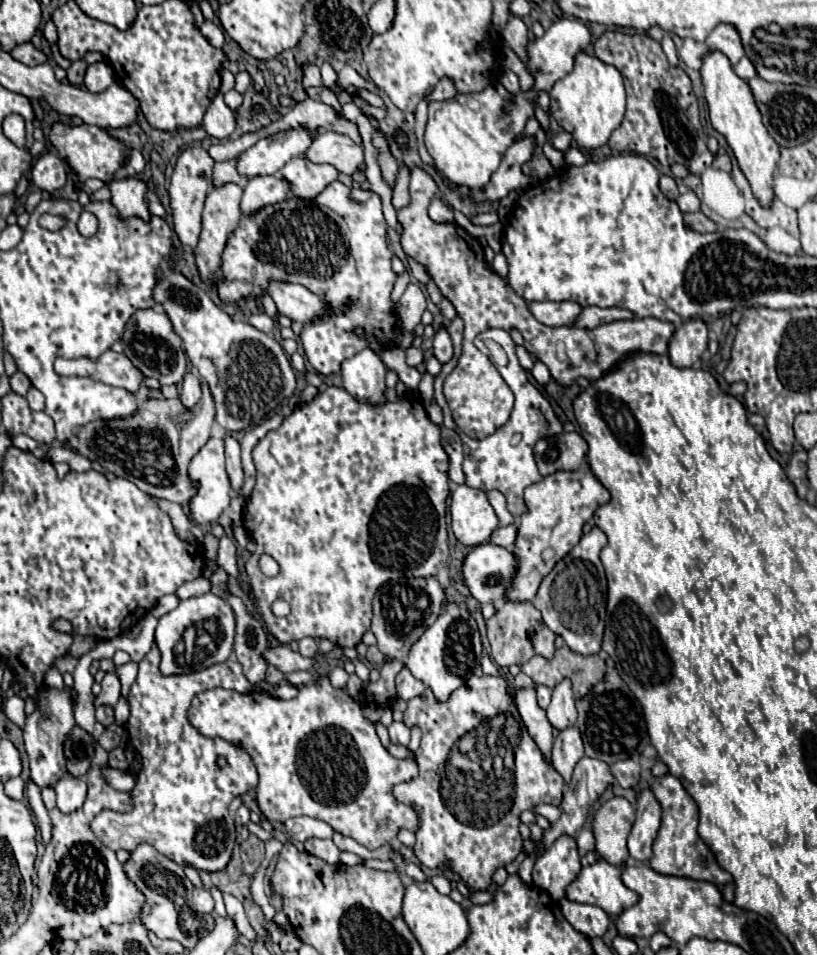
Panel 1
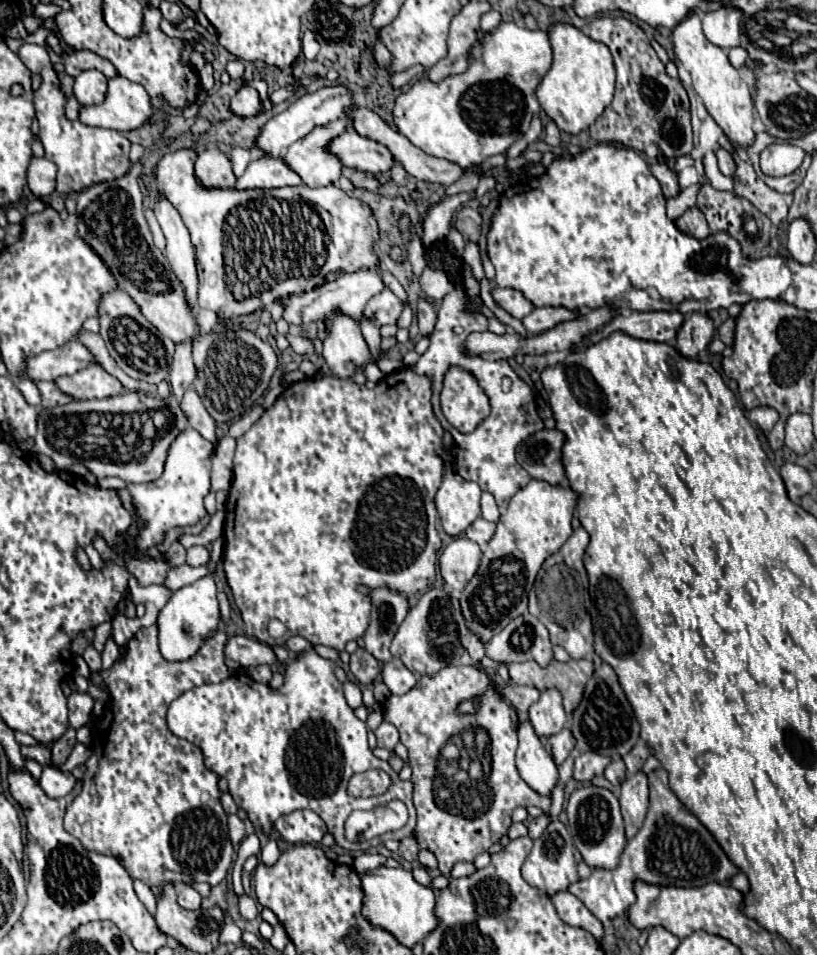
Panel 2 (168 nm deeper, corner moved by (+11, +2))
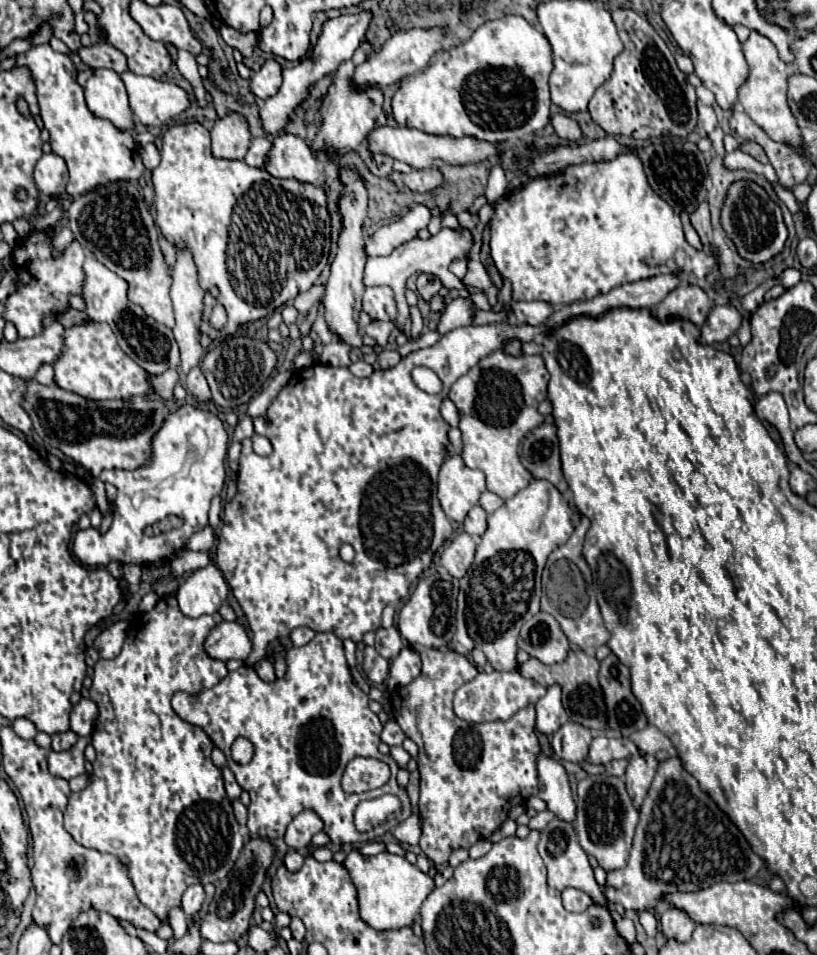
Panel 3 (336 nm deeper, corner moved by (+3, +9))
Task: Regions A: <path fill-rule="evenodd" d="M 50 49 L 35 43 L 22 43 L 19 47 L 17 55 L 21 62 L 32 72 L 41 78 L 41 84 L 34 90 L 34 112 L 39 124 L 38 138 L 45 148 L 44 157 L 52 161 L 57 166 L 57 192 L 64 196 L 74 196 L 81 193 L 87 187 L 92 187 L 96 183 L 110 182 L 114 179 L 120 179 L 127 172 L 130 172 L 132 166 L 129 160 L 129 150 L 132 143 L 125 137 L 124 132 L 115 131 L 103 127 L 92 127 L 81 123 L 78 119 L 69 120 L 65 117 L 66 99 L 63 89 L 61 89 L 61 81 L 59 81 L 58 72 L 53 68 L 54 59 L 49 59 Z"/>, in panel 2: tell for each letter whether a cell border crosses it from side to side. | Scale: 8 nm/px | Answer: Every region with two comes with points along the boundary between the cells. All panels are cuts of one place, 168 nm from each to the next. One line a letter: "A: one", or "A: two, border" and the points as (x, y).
A: one

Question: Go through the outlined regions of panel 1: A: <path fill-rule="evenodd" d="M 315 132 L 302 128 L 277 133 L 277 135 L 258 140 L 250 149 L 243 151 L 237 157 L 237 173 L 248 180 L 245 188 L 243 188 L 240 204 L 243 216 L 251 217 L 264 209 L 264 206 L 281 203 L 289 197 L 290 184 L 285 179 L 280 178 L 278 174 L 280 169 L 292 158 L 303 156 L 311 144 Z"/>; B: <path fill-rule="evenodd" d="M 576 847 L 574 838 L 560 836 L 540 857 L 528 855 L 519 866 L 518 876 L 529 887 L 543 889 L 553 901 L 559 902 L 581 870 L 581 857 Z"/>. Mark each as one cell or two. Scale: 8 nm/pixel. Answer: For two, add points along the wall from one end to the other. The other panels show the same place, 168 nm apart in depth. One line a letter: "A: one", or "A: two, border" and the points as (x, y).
A: two, border (277, 175), (256, 175), (247, 179)
B: two, border (538, 857), (533, 863), (530, 873), (533, 885)

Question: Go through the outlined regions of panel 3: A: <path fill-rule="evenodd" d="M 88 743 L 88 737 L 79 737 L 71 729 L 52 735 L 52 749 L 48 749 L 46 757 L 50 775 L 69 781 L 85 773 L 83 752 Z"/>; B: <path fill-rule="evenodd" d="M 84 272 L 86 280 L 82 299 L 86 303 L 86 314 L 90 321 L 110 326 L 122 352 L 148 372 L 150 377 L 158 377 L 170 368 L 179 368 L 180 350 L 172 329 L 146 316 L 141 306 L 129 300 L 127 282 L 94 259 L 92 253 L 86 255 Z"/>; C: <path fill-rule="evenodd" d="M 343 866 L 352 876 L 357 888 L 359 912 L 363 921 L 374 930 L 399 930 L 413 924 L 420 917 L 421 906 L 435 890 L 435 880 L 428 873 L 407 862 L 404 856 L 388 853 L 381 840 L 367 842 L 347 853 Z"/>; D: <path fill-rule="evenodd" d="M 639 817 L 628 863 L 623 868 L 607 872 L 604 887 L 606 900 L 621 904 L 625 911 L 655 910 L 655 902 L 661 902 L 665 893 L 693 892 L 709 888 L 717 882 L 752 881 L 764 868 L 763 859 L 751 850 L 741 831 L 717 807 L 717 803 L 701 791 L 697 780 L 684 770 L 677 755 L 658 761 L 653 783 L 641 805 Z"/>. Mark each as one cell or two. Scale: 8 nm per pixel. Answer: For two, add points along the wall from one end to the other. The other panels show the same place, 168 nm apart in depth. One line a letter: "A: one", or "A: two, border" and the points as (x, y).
A: two, border (79, 737), (69, 749), (63, 751), (51, 749)
B: one
C: two, border (358, 849), (365, 856), (384, 851)
D: one

